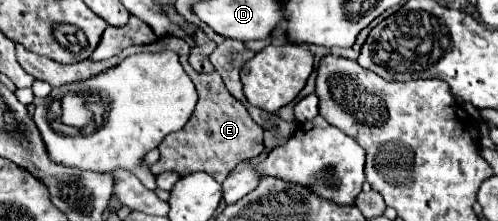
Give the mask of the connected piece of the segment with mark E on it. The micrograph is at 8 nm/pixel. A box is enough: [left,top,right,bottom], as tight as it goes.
[149,36,263,184]

